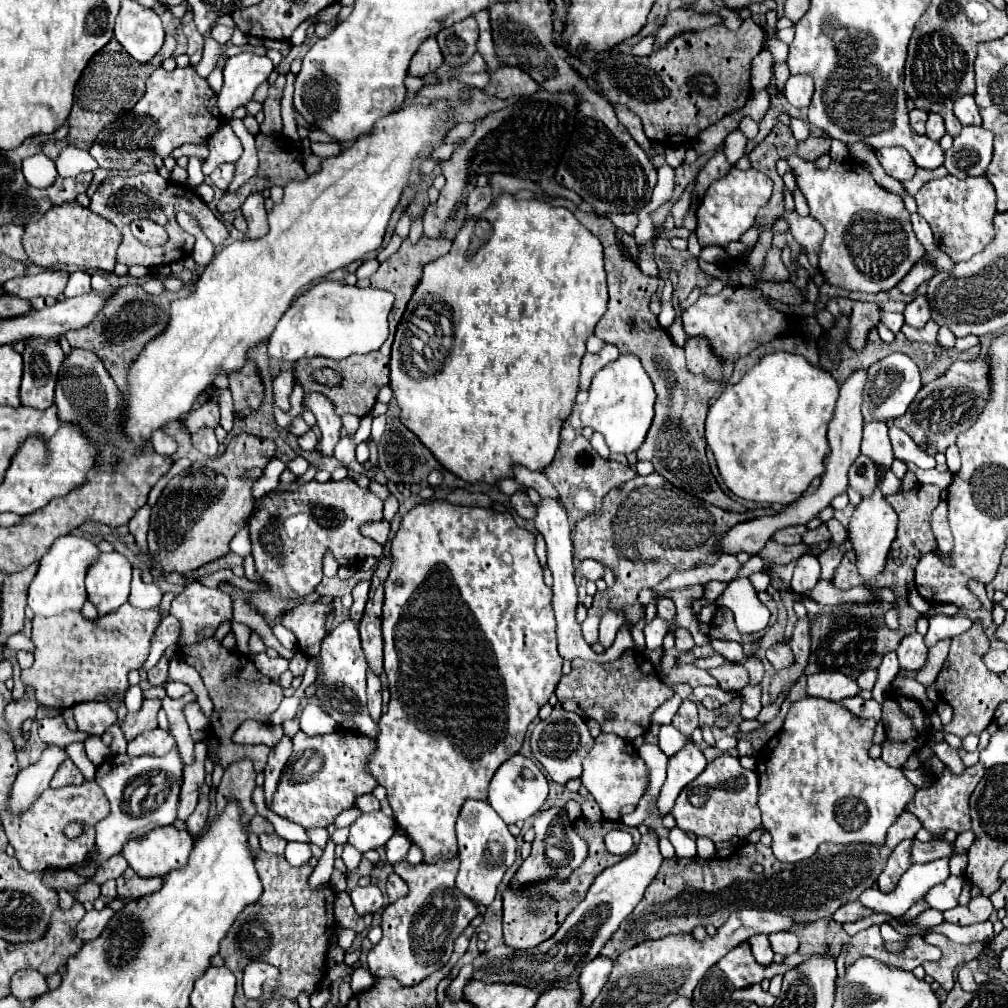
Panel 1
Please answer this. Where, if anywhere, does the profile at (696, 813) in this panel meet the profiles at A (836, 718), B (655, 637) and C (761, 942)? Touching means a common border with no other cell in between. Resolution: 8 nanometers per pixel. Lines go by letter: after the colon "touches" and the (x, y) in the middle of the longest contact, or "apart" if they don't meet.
A: touches (757, 797)
B: apart
C: apart

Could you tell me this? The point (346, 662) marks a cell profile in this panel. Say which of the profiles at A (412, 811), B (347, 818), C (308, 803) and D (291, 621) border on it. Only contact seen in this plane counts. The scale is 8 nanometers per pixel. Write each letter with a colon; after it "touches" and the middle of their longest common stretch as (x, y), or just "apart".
A: touches (377, 729)
B: apart
C: touches (365, 734)
D: touches (320, 643)

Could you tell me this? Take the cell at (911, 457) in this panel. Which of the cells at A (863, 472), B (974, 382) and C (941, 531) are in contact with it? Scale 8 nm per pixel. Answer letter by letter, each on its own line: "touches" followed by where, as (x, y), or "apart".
A: apart
B: touches (913, 440)
C: apart

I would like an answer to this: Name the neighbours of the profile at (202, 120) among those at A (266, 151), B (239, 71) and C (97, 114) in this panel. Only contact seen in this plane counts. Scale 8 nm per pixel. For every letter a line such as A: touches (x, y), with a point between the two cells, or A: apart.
A: apart
B: touches (218, 107)
C: touches (127, 110)

